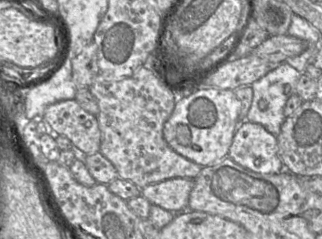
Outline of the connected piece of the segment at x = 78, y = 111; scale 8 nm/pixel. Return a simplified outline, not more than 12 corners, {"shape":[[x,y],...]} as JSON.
{"shape":[[74,100],[43,119],[85,155],[100,152],[98,118]]}

